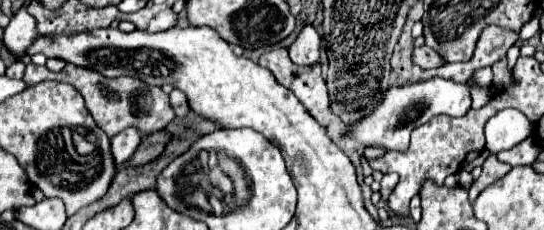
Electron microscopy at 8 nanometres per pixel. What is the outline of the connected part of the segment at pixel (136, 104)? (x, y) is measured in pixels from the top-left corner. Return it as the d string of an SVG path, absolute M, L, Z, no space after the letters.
M26 64L24 82L30 86L30 84L38 84L40 80L58 80L58 82L72 84L84 96L86 108L90 110L90 114L98 122L98 126L102 130L106 130L108 136L116 136L126 126L136 126L142 134L152 134L152 132L166 128L174 120L174 112L170 108L168 96L158 86L150 86L150 84L142 82L140 78L130 78L130 76L106 78L106 76L98 74L96 70L86 70L86 68L74 66L74 64L66 64L62 72L50 72L50 70L46 70L46 66Z

